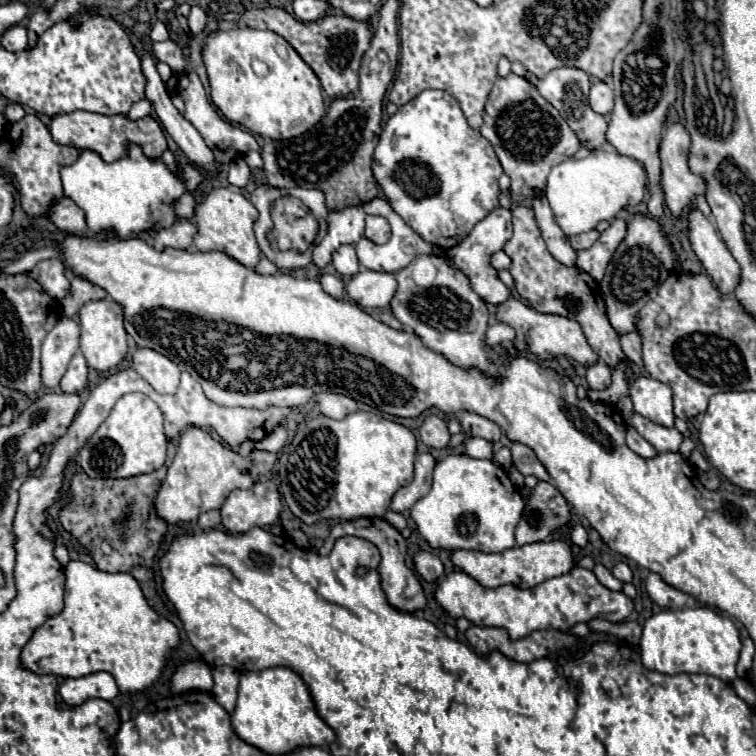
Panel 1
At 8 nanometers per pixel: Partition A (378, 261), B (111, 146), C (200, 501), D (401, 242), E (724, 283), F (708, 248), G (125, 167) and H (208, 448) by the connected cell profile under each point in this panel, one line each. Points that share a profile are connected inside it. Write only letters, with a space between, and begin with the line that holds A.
A D
B
C H
E F
G

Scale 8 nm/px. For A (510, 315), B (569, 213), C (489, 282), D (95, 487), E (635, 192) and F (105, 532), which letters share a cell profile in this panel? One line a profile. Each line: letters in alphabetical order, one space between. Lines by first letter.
A
B E
C
D F

